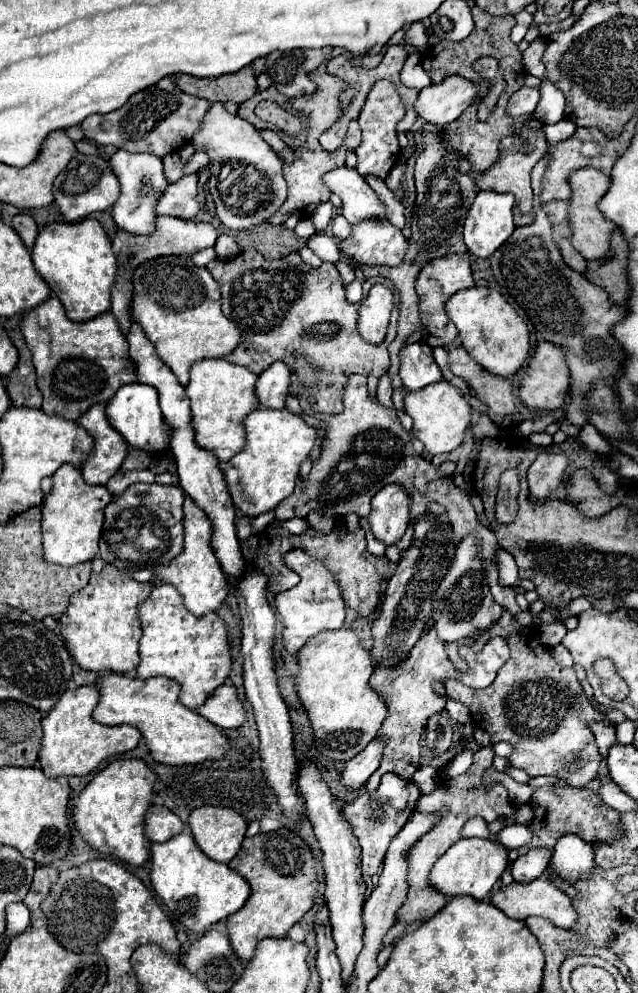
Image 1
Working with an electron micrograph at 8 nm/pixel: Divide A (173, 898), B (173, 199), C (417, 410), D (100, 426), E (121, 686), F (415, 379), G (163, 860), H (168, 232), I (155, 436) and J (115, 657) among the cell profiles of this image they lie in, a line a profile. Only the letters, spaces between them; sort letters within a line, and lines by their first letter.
A G
B
C
D
E
F
H
I
J

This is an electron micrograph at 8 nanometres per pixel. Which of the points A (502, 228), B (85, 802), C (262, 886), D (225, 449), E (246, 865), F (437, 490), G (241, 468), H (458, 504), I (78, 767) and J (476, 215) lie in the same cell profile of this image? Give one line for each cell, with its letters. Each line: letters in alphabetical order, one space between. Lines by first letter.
A J
B
C E
D
F H
G
I

